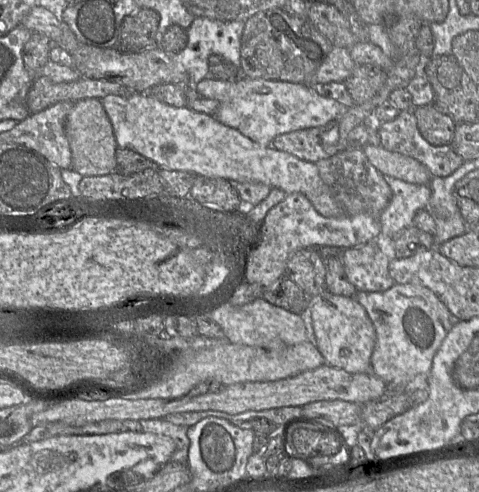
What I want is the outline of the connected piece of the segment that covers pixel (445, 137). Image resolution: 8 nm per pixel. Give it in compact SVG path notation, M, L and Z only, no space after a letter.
M428 104L413 109L417 127L423 138L433 146L450 145L456 122L439 110L435 104Z

